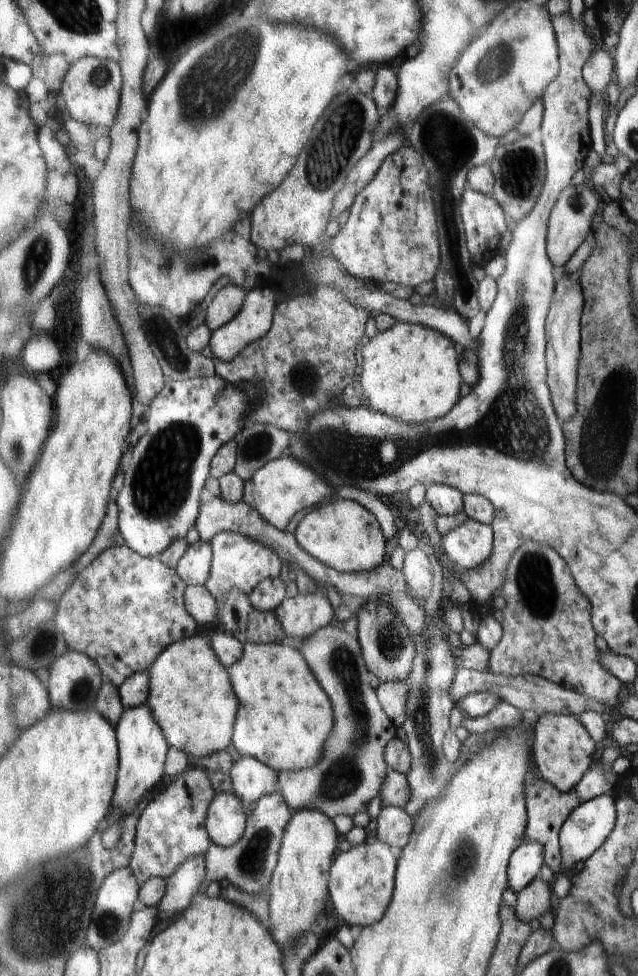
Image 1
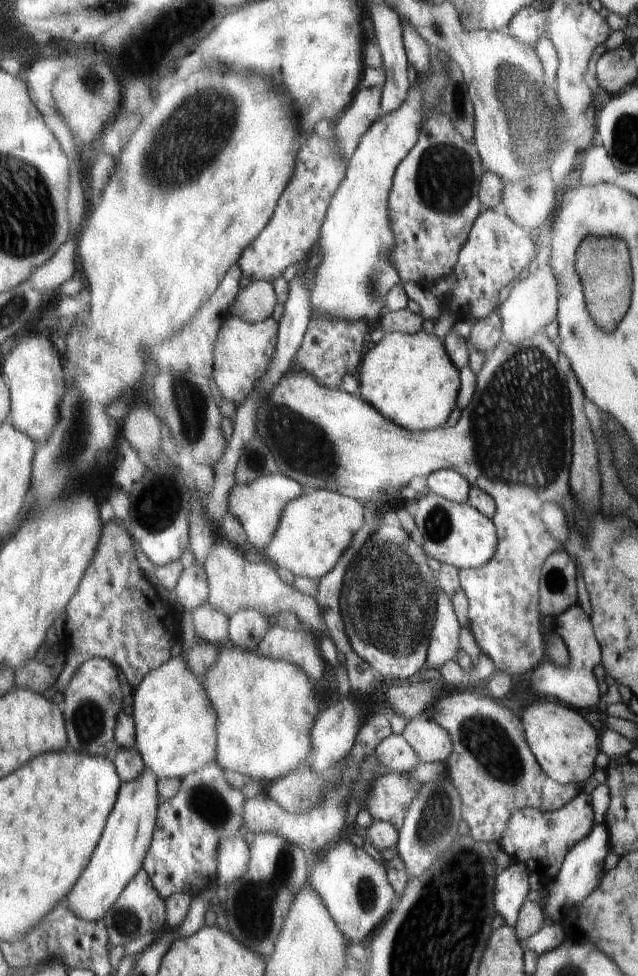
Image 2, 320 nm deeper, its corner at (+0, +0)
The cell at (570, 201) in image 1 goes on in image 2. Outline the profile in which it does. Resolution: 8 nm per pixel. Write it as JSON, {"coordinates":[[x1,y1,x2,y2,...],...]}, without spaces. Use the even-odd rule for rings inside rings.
{"coordinates":[[546,264,543,268,535,266,516,284,509,287,507,295,500,307,501,327,503,336,512,343,529,339,536,333,545,332,546,326,557,318,557,302,559,297,557,279]]}

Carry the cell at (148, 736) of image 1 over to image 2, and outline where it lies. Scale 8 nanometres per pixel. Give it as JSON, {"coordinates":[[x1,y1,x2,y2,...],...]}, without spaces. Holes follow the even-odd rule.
{"coordinates":[[145,768,139,779,121,783,116,806,112,814,108,815,96,850,65,901,74,916,90,922,104,919,106,911,117,902,122,891,144,867,145,856,152,846,153,832,157,828,158,791,156,774,148,768]]}

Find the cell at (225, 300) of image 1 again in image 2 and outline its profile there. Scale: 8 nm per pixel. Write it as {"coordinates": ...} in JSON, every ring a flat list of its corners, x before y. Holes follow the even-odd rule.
{"coordinates":[[251,281,238,293,237,315,242,320,257,323,272,317,276,293,271,282]]}

